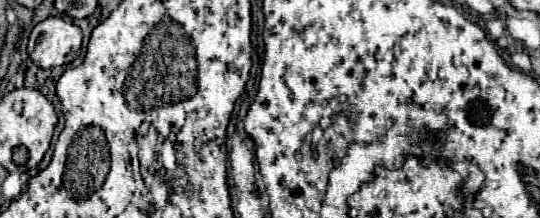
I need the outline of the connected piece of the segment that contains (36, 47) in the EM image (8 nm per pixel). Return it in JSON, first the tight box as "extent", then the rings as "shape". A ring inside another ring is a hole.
{"extent":[28,17,80,69],"shape":[[[48,17],[34,25],[28,41],[28,55],[38,67],[52,69],[72,63],[80,51],[80,45],[80,27],[62,17]]]}

